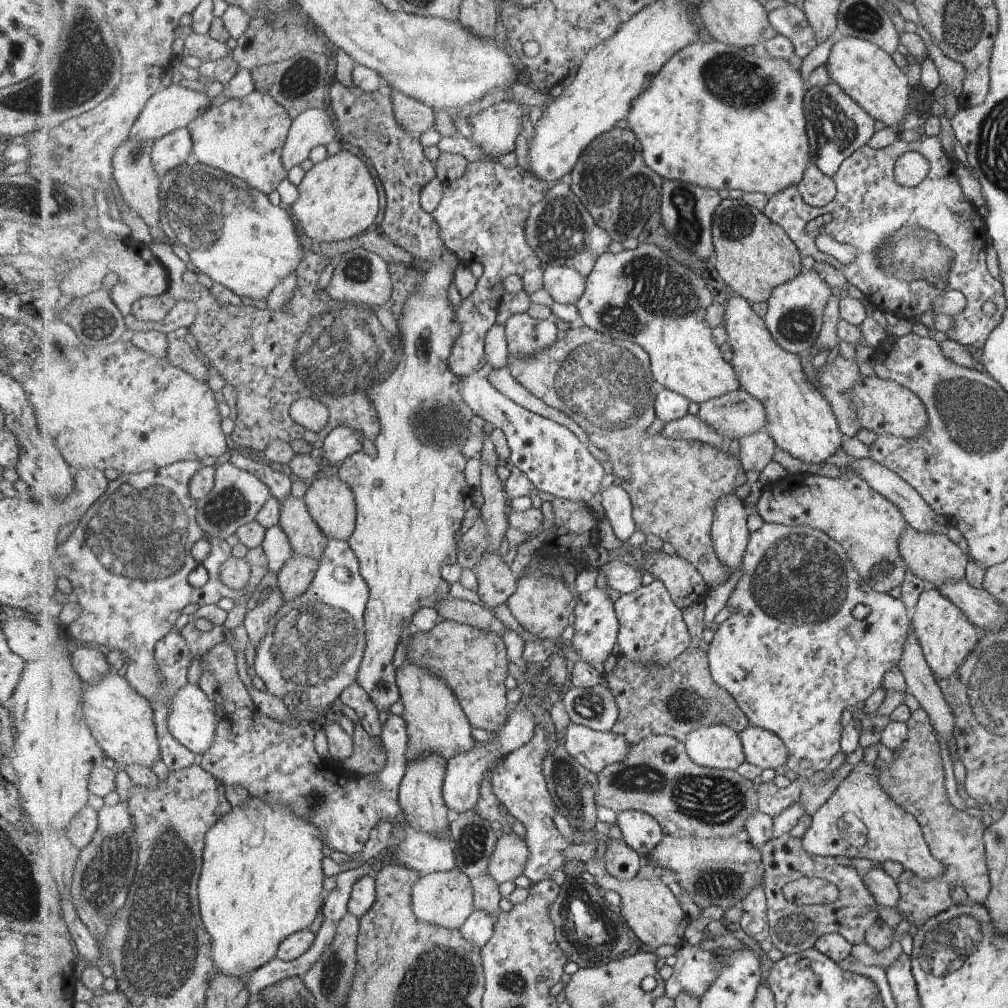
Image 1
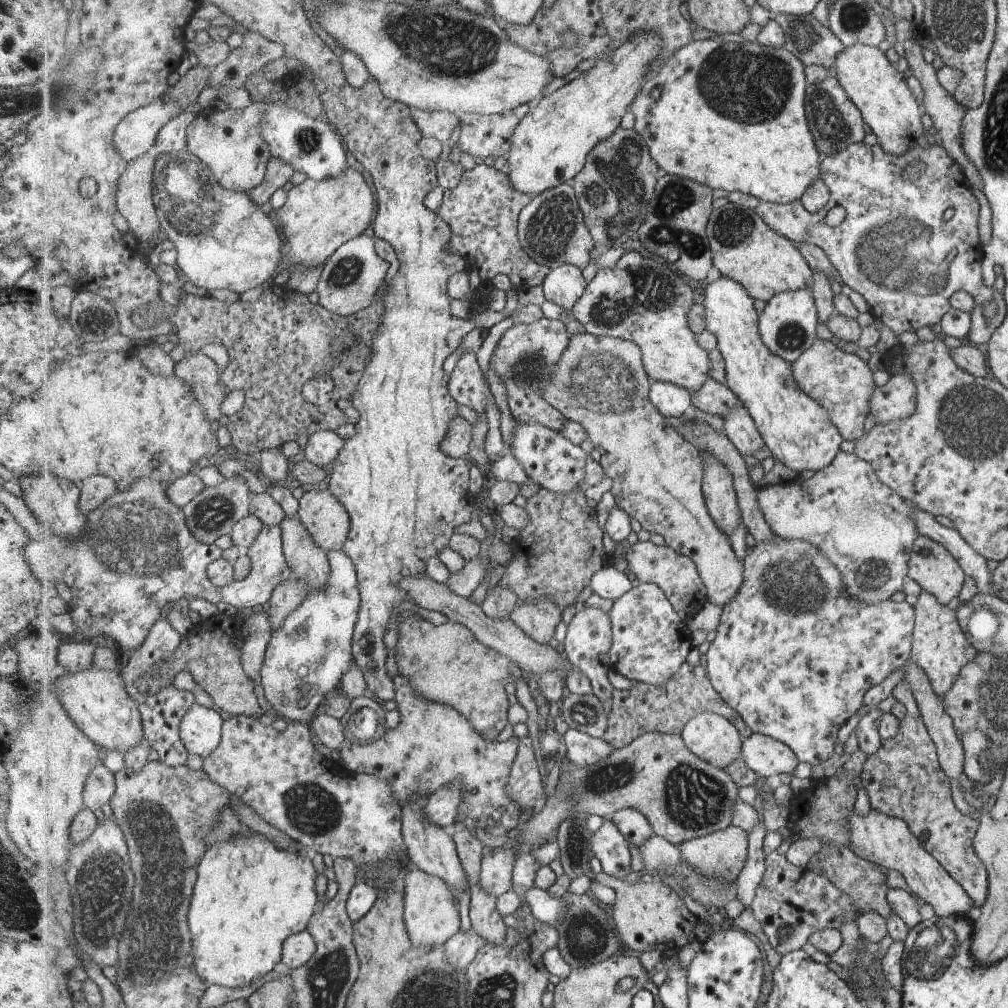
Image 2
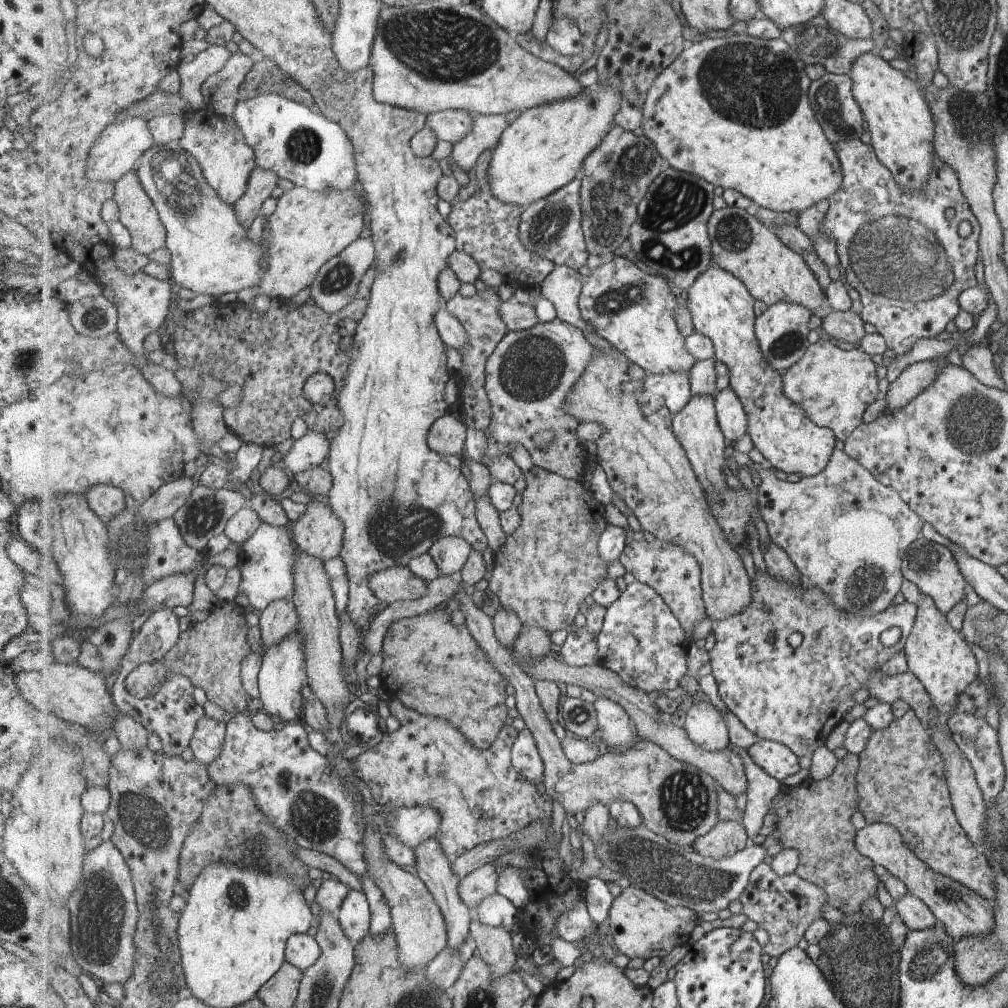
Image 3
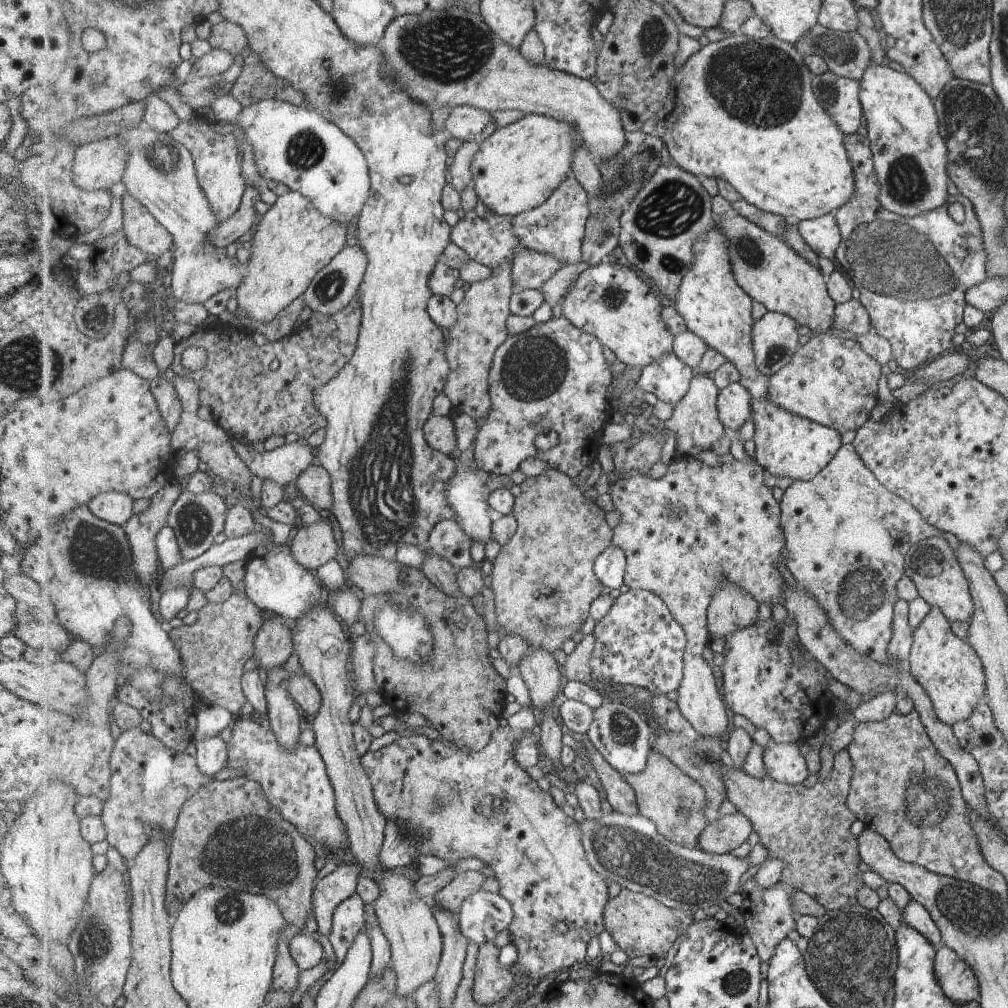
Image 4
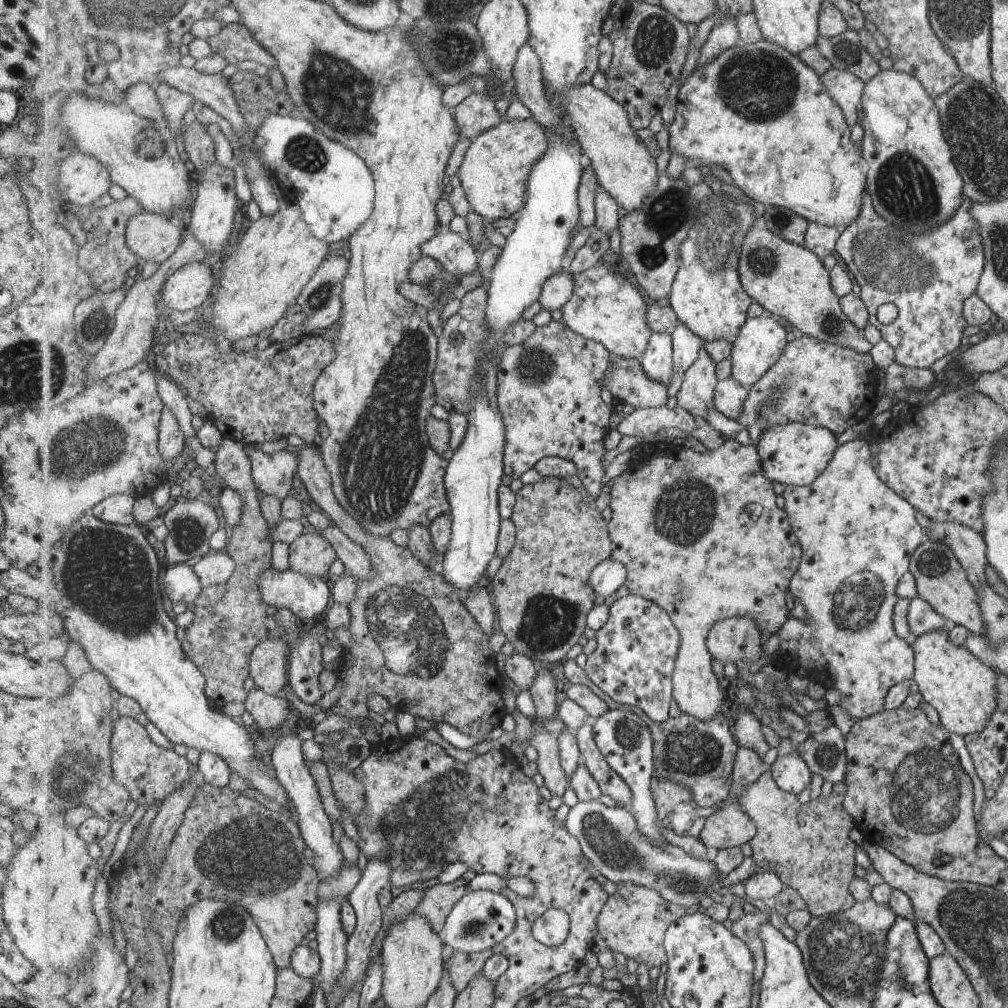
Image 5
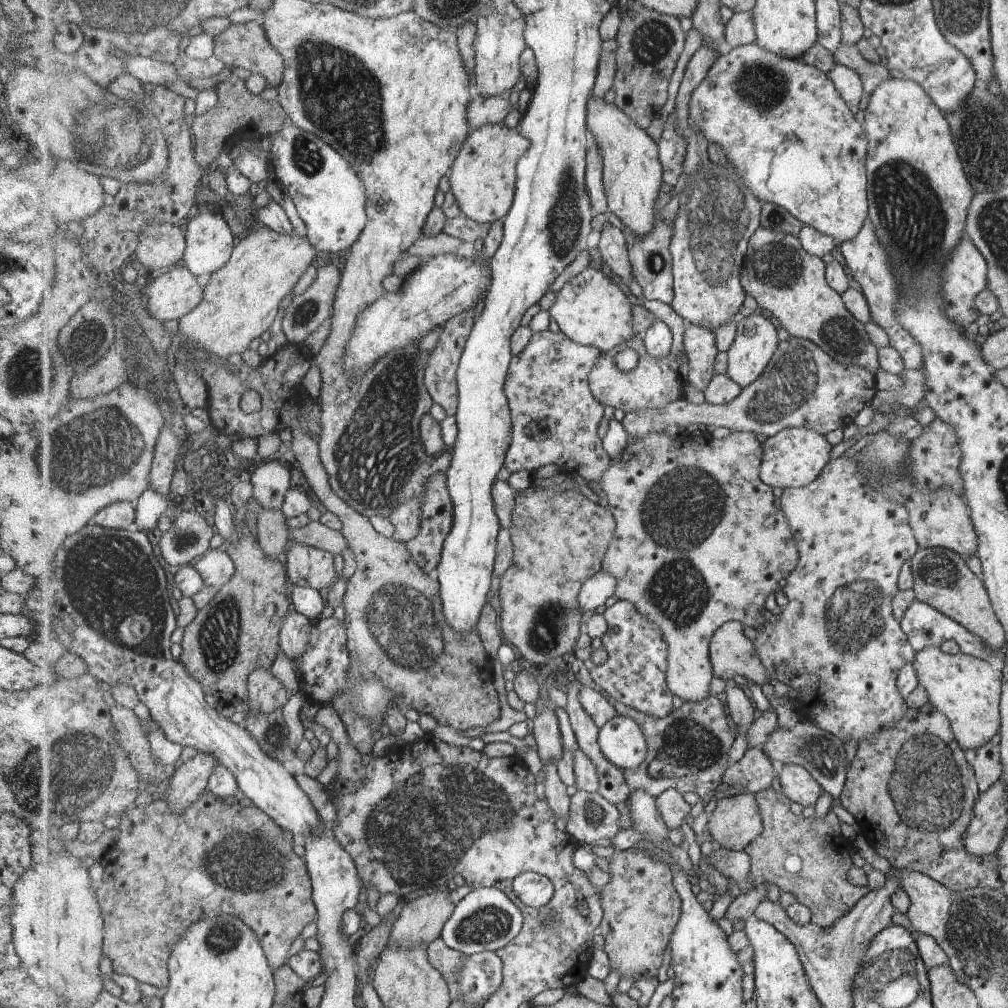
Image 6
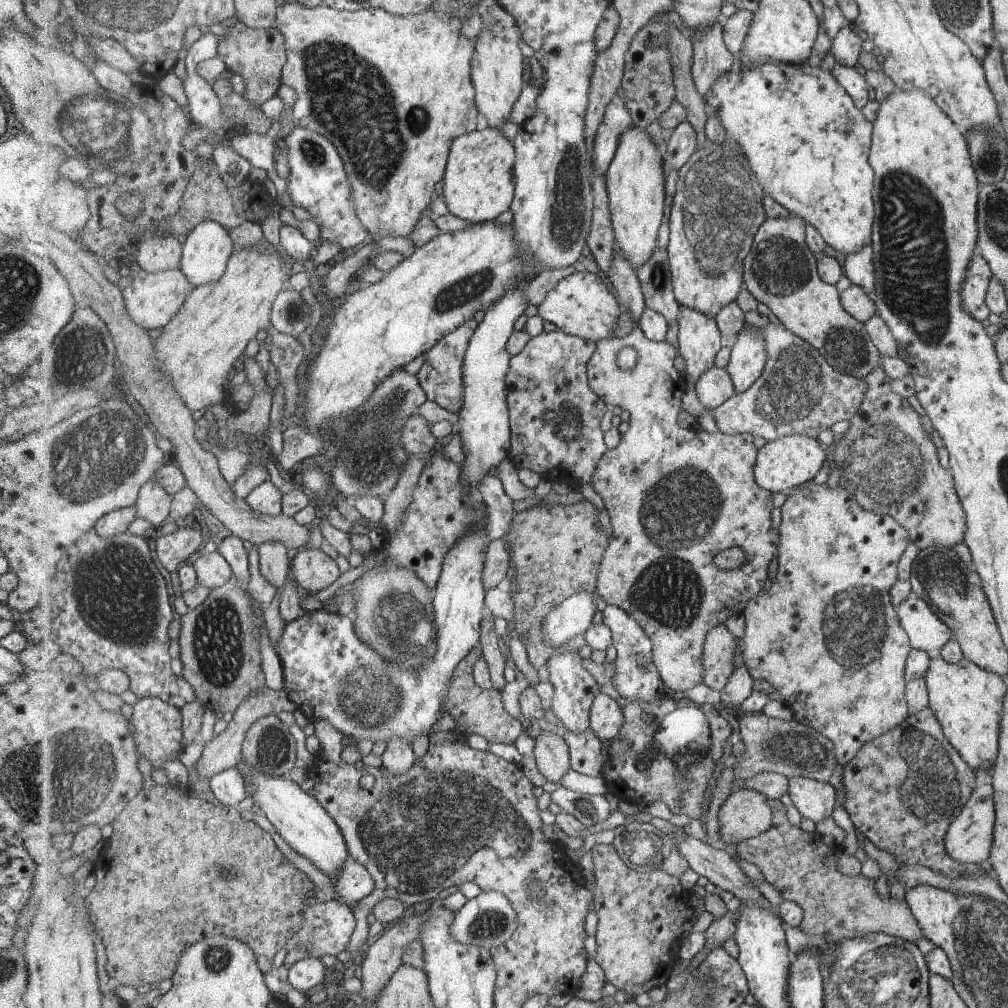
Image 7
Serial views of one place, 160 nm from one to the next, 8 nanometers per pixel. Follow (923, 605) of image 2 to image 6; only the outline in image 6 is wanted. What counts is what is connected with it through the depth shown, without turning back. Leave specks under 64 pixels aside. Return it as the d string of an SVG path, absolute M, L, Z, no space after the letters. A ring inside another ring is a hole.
M938 646L916 651L915 660L911 663L916 671L917 682L925 689L929 704L948 719L961 750L977 748L997 734L1000 728L1002 671L992 670L989 662L965 653L947 654Z

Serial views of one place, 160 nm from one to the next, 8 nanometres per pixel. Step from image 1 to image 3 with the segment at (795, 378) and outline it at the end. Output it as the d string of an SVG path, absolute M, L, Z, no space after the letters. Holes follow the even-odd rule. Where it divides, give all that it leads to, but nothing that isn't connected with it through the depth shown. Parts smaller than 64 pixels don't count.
M714 264L707 269L696 280L684 295L684 302L687 303L694 318L694 325L697 332L708 336L714 344L717 360L724 362L729 367L731 388L739 395L749 417L749 435L771 466L776 470L782 470L787 474L799 474L802 476L817 476L828 468L832 461L833 453L836 452L835 444L837 437L835 432L829 427L819 426L809 418L808 412L801 403L791 400L784 391L784 375L767 374L767 398L765 396L765 386L763 386L763 376L767 370L767 360L763 364L763 351L760 342L755 336L755 312L753 304L756 298L752 295L749 287L737 276L723 269L719 264Z

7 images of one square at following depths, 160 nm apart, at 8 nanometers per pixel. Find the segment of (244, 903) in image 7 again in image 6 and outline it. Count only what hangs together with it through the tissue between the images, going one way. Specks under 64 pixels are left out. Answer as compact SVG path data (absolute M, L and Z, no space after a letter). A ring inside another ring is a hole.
M206 790L197 802L194 802L182 815L172 813L165 799L152 801L146 806L138 806L130 808L125 815L121 816L121 835L117 842L111 844L108 851L101 858L105 870L101 882L97 884L97 892L100 899L100 905L104 914L104 923L106 924L106 937L104 940L104 954L110 958L114 972L119 974L128 974L143 986L151 985L155 988L168 988L170 983L169 959L172 952L178 945L181 938L189 930L191 924L203 920L203 918L211 918L227 912L242 918L251 928L258 934L269 966L273 970L280 969L287 964L289 959L289 950L293 946L293 942L301 936L303 928L307 924L316 922L318 910L314 903L312 894L312 877L308 873L308 866L304 859L295 855L293 851L293 843L297 841L296 836L292 832L288 832L282 825L277 824L264 810L261 810L255 804L243 804L241 802L233 802L227 804L224 798L218 797L213 791Z

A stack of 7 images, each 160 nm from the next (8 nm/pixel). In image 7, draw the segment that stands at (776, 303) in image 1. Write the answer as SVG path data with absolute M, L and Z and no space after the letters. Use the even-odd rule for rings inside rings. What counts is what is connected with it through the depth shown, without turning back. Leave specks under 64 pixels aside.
M747 327L731 346L730 361L725 369L732 376L736 393L741 394L763 375L767 366L767 348L763 336Z

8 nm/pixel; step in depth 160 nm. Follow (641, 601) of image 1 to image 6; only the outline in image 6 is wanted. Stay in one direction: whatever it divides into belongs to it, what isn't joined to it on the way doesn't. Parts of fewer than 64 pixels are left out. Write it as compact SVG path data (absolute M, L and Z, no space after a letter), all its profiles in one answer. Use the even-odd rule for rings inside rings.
M618 600L604 611L608 620L608 629L602 636L602 644L608 654L608 659L601 665L593 665L590 668L592 679L617 701L654 716L664 719L672 714L673 693L668 685L668 656L670 644L662 628L653 622L644 612L641 612L635 603L628 600Z

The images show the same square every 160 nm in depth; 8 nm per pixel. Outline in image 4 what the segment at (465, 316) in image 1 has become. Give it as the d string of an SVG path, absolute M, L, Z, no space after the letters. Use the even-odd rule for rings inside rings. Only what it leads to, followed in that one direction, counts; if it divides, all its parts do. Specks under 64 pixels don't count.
M489 208L486 209L484 216L479 216L474 209L467 211L464 217L452 227L452 242L467 252L473 261L490 266L492 269L511 263L515 260L515 252L519 248L528 249L514 231L514 218L497 214Z

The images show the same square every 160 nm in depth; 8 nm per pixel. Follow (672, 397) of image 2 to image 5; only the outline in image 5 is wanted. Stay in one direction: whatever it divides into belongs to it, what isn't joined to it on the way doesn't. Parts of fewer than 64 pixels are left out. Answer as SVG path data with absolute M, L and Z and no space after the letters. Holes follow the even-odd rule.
M653 333L648 349L641 358L641 364L648 377L666 387L674 377L674 342L667 333Z

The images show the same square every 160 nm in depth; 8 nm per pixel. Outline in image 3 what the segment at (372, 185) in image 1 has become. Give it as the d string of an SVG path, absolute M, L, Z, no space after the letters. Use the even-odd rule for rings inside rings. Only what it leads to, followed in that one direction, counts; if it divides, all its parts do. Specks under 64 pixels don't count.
M295 186L290 191L284 192L277 200L273 214L267 217L269 229L265 232L266 242L269 244L269 254L265 264L265 273L258 285L264 295L273 299L289 300L305 286L311 286L319 270L332 258L339 256L347 246L359 238L361 228L365 226L365 210L367 206L357 196L354 189L342 191L327 187L322 191L312 191L307 187Z

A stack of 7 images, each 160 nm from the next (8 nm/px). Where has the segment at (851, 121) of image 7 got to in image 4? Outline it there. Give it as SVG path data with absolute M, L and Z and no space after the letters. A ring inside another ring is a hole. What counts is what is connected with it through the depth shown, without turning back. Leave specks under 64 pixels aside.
M740 32L737 35L729 35L717 43L709 43L697 53L691 55L686 63L678 69L672 89L670 107L657 116L655 134L659 135L669 147L670 153L679 166L697 176L707 176L715 180L724 180L731 183L741 194L743 199L754 204L761 210L781 215L787 220L814 219L827 213L837 214L843 206L850 202L856 190L855 171L850 161L848 150L845 148L844 132L833 120L831 114L821 106L820 99L814 92L814 74L806 65L805 57L793 44L779 39L777 35L755 38Z

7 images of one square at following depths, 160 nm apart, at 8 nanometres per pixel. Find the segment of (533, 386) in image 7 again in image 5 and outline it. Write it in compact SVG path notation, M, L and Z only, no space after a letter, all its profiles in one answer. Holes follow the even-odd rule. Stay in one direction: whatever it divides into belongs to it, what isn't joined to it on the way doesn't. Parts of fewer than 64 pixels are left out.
M552 320L545 326L538 326L534 333L526 338L523 342L517 345L508 345L501 355L501 365L497 372L497 391L498 391L498 408L502 412L504 418L504 425L506 428L506 447L504 458L504 472L507 476L510 476L512 480L521 479L523 474L529 469L533 469L534 466L545 457L561 457L571 462L574 462L578 468L578 475L583 481L585 488L595 498L601 494L601 488L603 488L603 478L605 478L605 466L603 466L603 457L607 457L605 450L605 436L609 432L609 418L614 413L611 410L610 405L603 400L601 392L603 392L603 382L606 380L606 374L610 368L609 359L611 359L611 353L608 348L605 348L600 342L593 339L585 338L580 334L577 334L572 328L569 328L565 324L564 320Z

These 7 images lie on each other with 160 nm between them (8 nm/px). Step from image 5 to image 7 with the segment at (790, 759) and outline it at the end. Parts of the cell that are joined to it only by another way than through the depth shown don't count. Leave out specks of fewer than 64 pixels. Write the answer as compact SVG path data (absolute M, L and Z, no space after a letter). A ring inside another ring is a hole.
M811 777L789 779L789 792L793 805L802 816L814 824L831 818L837 806L835 787Z

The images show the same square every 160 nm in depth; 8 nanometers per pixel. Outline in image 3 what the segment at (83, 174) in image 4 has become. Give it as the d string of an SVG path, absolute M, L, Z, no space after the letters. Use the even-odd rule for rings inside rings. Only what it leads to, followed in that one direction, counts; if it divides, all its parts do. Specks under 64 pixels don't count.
M129 117L119 124L109 126L97 140L88 156L88 176L90 180L113 181L121 180L125 174L137 167L137 162L147 150L155 144L150 124L145 117Z

